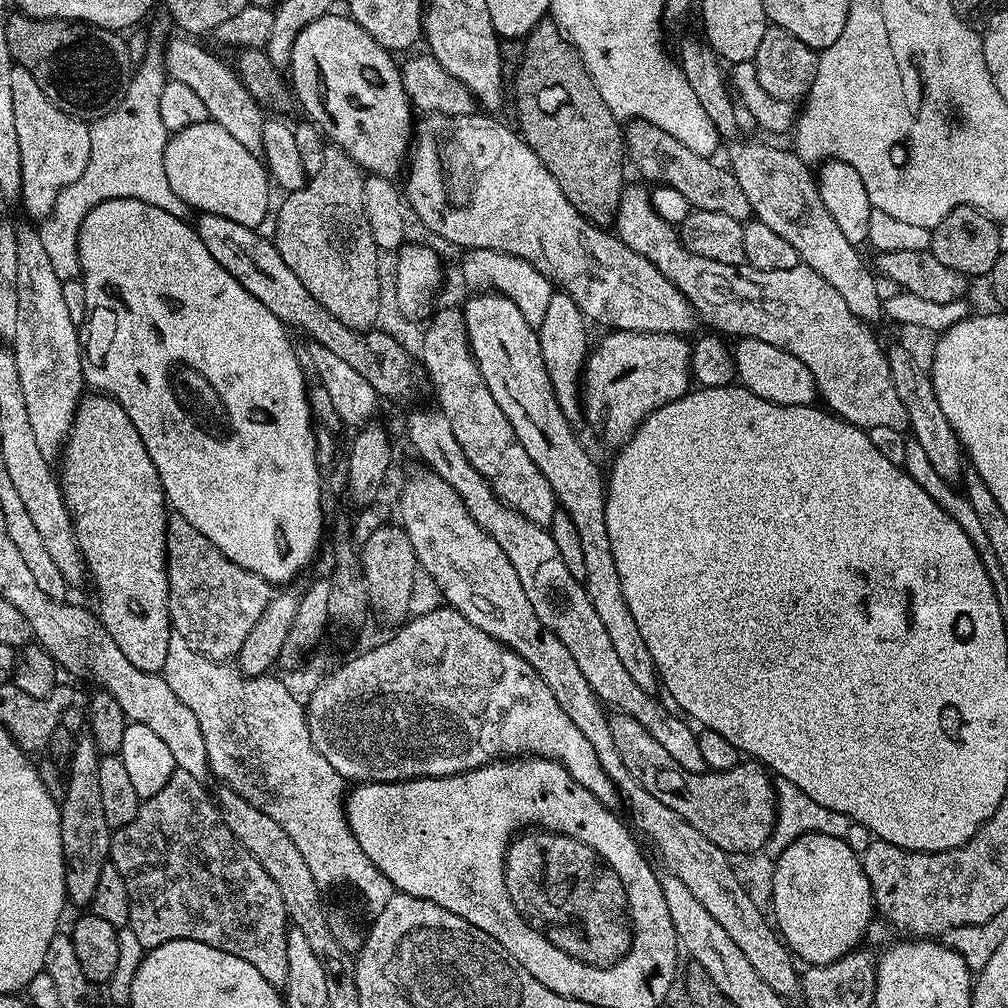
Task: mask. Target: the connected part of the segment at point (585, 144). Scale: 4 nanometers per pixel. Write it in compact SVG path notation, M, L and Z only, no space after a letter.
M548 18L541 20L540 24L534 26L532 33L523 37L522 45L523 44L524 53L520 56L520 69L516 72L516 108L520 111L520 125L518 125L518 131L520 135L524 137L524 141L534 150L534 154L538 154L542 166L546 166L546 170L550 170L554 182L558 182L562 194L566 194L570 206L574 206L574 210L578 210L578 214L582 214L591 224L597 226L611 225L616 219L616 211L620 205L620 196L624 193L626 187L626 181L624 181L626 149L624 147L624 133L622 131L621 121L602 102L602 94L598 94L598 86L594 86L594 82L590 78L590 74L586 70L582 58L576 53L576 48L571 40L560 31L560 27L555 22Z

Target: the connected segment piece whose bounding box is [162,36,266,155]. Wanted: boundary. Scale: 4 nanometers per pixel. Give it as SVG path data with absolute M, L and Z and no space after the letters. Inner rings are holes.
M177 36L178 38L165 45L162 55L164 67L171 79L184 82L197 94L206 105L209 119L218 122L239 143L251 153L259 155L263 151L262 130L266 119L264 110L253 98L246 86L241 82L235 69L204 47L190 41L193 39Z

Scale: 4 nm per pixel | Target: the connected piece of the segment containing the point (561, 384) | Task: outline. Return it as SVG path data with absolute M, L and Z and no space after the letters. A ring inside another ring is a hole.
M562 290L553 291L546 314L542 318L542 326L538 330L542 346L542 362L546 362L546 374L550 374L550 382L554 388L558 406L562 414L571 422L579 421L582 416L582 377L584 362L588 359L590 351L588 328L590 329L589 321L585 320L582 310L578 310L578 302L574 302L574 298L570 298Z

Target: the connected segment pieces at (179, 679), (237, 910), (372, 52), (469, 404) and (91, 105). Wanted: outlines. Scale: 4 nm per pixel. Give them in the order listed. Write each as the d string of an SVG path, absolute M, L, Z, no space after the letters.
M177 634L170 638L170 650L166 653L162 675L170 690L190 706L194 718L198 718L198 726L202 726L211 775L216 775L220 782L242 794L246 802L258 806L262 814L270 814L270 818L290 834L290 842L294 842L302 858L306 858L306 866L310 866L310 874L314 874L314 882L321 889L353 888L364 899L369 913L380 912L382 906L390 902L394 891L392 883L382 870L378 870L378 866L370 862L370 858L366 858L366 850L358 846L358 838L354 838L348 825L346 781L336 773L334 766L330 766L330 762L326 762L326 758L322 758L322 754L318 754L318 750L314 750L305 705L296 701L295 694L282 681L275 680L272 674L245 676L231 663L204 657Z
M177 770L170 778L170 782L166 782L166 786L162 786L162 790L158 790L158 794L154 794L149 800L141 803L137 816L132 822L111 833L110 862L116 867L118 874L122 874L122 882L126 882L126 890L130 894L130 918L127 928L134 932L145 950L157 948L162 946L162 942L171 940L206 942L206 946L226 950L226 954L234 954L238 958L250 962L250 966L254 966L254 970L258 970L258 974L262 974L262 978L266 978L266 982L270 982L275 988L283 989L290 971L290 962L286 960L286 938L290 921L286 914L286 906L282 902L282 894L278 894L278 886L274 886L274 878L270 878L270 874L266 874L264 867L237 842L236 836L230 834L226 822L222 822L220 809L217 808L215 799L210 792L203 788L204 786L201 780L194 778L194 774L186 774Z
M329 14L310 22L294 38L287 71L295 99L304 107L309 121L315 124L335 147L340 148L365 173L389 178L401 175L406 149L414 130L414 105L408 99L400 77L401 65L387 48L378 46L374 38L347 14Z
M456 307L439 312L440 309L427 321L420 356L436 387L439 411L450 422L458 446L462 446L466 458L470 458L470 466L487 478L497 498L536 524L551 525L552 515L558 511L556 496L542 470L538 470L538 466L530 462L530 454L522 450L522 442L518 442L510 422L506 422L506 414L502 414L498 402L494 402L494 394L490 394L472 357L463 311Z
M15 15L8 16L6 46L10 46L13 61L34 74L34 82L38 82L42 94L46 94L46 98L50 98L58 110L91 122L110 114L114 106L122 102L128 84L132 81L134 65L130 60L130 51L127 50L127 39L119 31L78 20L37 20L34 16Z

